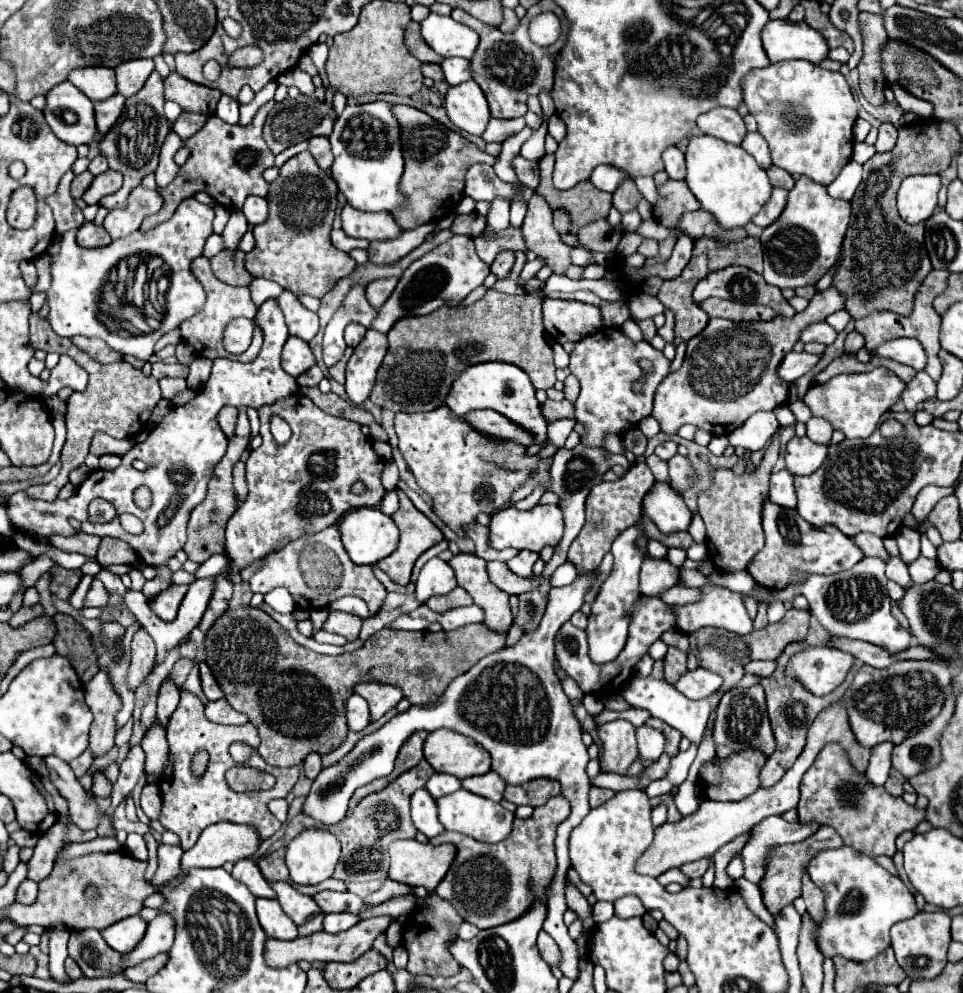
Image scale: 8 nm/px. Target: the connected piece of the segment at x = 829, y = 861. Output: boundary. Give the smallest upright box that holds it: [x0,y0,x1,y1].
[807,846,917,962]

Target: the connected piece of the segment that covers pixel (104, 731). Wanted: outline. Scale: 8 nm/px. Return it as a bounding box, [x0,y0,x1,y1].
[85,670,121,756]

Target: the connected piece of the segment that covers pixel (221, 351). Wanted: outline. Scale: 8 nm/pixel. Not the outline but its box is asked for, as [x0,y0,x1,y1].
[179,256,263,362]

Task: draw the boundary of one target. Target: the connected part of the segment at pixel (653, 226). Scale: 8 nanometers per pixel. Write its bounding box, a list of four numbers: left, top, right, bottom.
[637,220,675,240]

